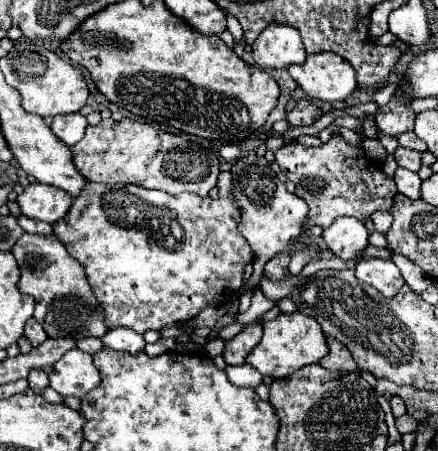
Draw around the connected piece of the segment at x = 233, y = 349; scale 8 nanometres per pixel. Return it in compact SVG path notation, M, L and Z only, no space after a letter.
M248 323L238 335L234 335L232 339L226 341L222 357L228 365L242 365L246 355L258 345L262 337L262 325L258 323Z

